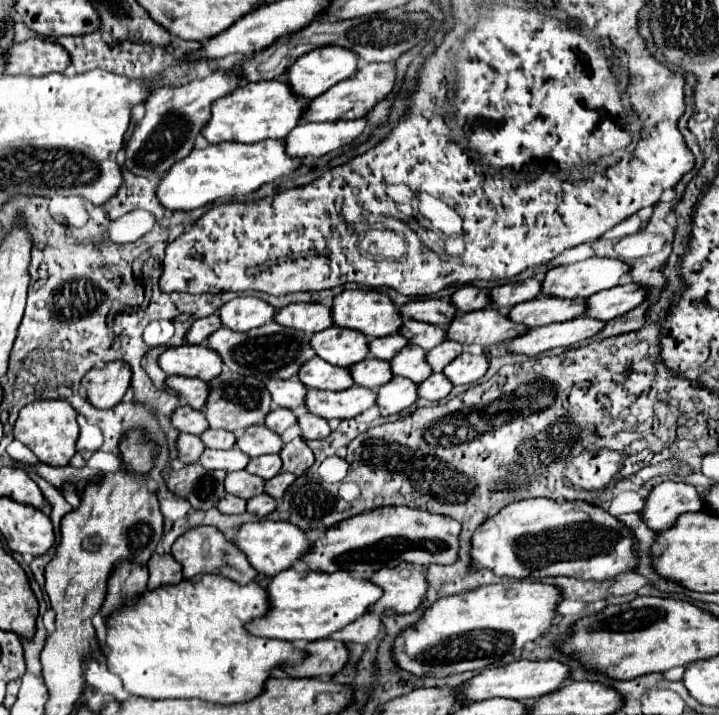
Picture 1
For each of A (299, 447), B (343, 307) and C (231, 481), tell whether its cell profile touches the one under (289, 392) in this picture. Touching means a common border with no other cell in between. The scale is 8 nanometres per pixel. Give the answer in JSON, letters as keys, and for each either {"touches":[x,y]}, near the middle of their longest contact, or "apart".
{"A":"apart","B":"apart","C":"apart"}

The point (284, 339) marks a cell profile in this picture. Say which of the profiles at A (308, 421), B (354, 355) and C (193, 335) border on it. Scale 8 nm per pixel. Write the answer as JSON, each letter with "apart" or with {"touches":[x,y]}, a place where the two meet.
{"A":"apart","B":{"touches":[312,345]},"C":{"touches":[211,334]}}

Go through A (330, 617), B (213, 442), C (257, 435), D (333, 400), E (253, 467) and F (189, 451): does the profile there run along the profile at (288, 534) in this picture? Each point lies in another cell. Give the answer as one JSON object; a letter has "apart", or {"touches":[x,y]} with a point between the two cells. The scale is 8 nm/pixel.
{"A":{"touches":[279,572]},"B":"apart","C":"apart","D":"apart","E":"apart","F":"apart"}

